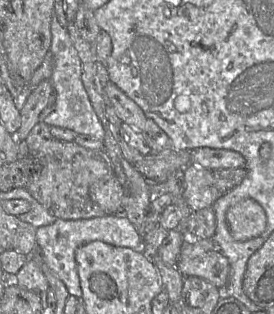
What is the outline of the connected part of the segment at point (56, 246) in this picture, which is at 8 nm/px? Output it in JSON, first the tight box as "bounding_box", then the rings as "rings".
{"bounding_box":[36,214,145,297],"rings":[[[109,214],[102,217],[79,220],[65,220],[57,218],[47,226],[36,230],[36,243],[45,262],[66,285],[70,295],[82,297],[77,263],[76,250],[93,241],[102,241],[113,246],[126,247],[144,253],[145,244],[136,227],[124,214]]]}

